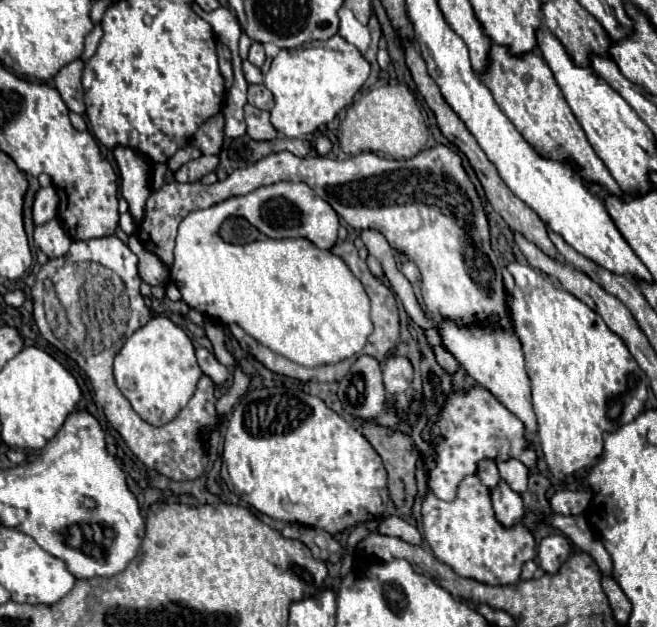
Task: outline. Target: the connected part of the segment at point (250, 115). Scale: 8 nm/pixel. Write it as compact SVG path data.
M247 104L245 122L247 122L247 134L253 140L273 140L277 136L277 130L269 122L269 112L265 112L265 110L259 110L259 108Z

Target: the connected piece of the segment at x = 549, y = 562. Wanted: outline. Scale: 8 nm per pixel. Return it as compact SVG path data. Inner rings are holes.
M551 534L539 542L539 566L547 574L557 574L561 564L569 558L571 544L563 534Z

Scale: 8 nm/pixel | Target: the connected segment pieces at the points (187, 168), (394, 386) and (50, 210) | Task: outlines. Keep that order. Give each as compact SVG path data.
M201 156L197 160L191 160L187 164L183 164L177 172L175 172L175 180L177 182L197 182L201 180L205 174L213 172L219 164L217 156Z
M401 356L387 358L387 364L383 368L383 384L391 396L405 392L411 386L411 380L413 380L413 366L407 358Z
M53 186L41 188L33 202L33 222L45 224L47 220L51 220L57 214L57 206L59 206L59 198L55 188Z

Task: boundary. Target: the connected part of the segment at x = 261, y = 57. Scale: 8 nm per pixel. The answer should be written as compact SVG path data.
M253 44L251 46L251 50L249 50L249 62L251 64L255 64L257 68L261 68L263 66L263 62L265 62L265 52L263 52L263 44Z

